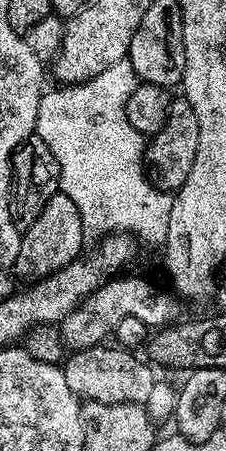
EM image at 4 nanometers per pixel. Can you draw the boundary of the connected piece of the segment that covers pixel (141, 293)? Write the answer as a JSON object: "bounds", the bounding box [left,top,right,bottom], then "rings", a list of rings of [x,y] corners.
{"bounds":[61,276,176,350],"rings":[[[126,276],[104,282],[94,294],[87,296],[61,321],[61,335],[68,349],[78,350],[102,345],[106,341],[103,339],[110,337],[117,322],[122,322],[124,318],[138,318],[149,326],[165,326],[176,319],[176,297],[166,287],[158,288],[139,276]]]}

